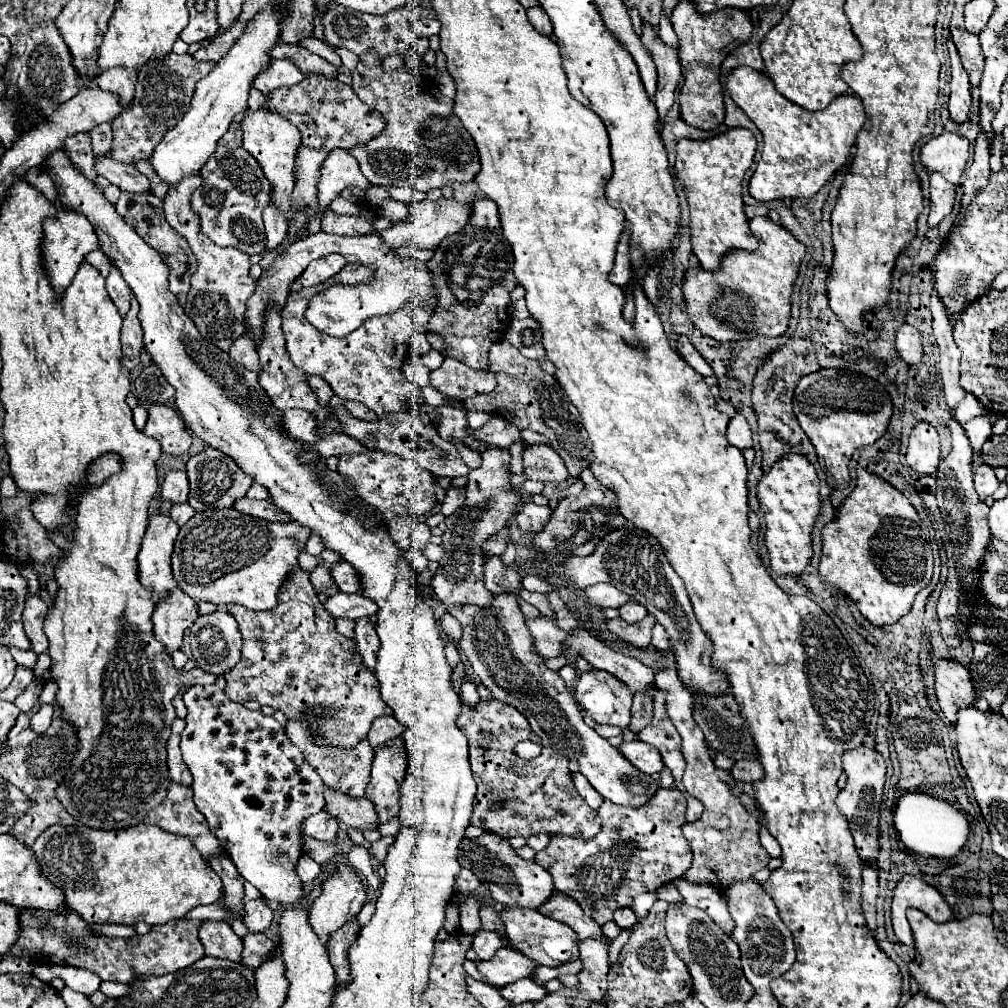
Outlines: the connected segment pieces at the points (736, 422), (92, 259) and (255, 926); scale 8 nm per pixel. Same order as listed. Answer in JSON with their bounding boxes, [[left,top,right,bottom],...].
[[727,412,753,450],[85,248,109,276],[245,896,275,932]]

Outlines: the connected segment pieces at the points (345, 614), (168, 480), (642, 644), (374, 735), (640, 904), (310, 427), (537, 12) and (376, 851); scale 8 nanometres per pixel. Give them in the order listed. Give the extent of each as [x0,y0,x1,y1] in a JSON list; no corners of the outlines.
[[325,592,377,620],[161,470,189,504],[605,614,657,648],[367,716,403,748],[631,894,657,920],[285,410,317,444],[527,6,553,36],[372,838,395,862]]

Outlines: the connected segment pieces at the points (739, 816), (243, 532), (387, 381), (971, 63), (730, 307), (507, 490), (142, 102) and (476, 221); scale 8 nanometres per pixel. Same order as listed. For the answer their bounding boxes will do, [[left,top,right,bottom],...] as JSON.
[[653,650,769,892],[173,508,311,610],[281,264,433,416],[951,8,983,84],[683,216,805,342],[433,448,519,606],[111,54,217,164],[469,198,499,228]]

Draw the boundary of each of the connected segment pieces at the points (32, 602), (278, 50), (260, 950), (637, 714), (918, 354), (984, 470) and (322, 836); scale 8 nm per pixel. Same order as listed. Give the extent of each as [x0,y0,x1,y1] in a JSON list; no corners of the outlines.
[[23,594,49,654],[269,42,337,78],[241,934,275,968],[629,686,655,732],[897,324,923,364],[973,464,999,500],[303,810,339,840]]

